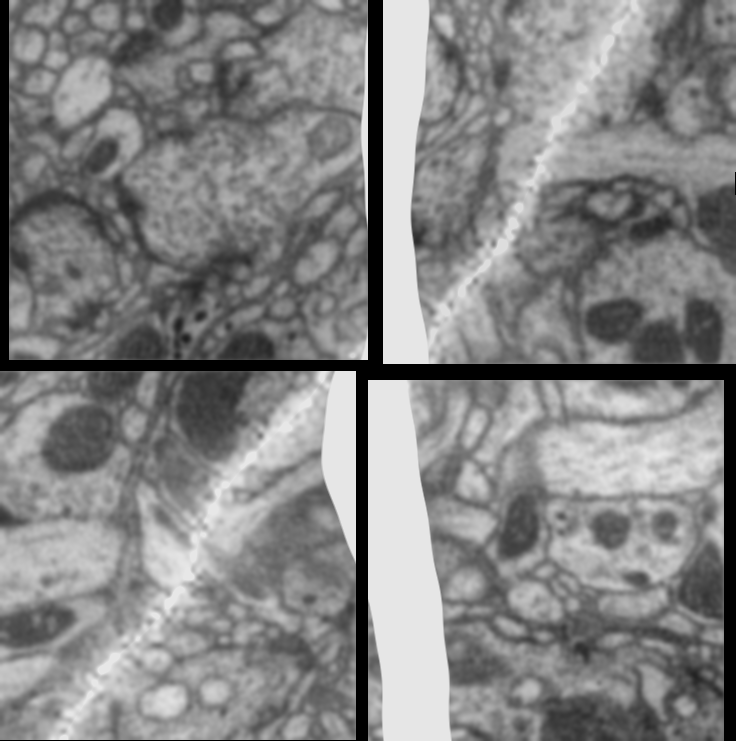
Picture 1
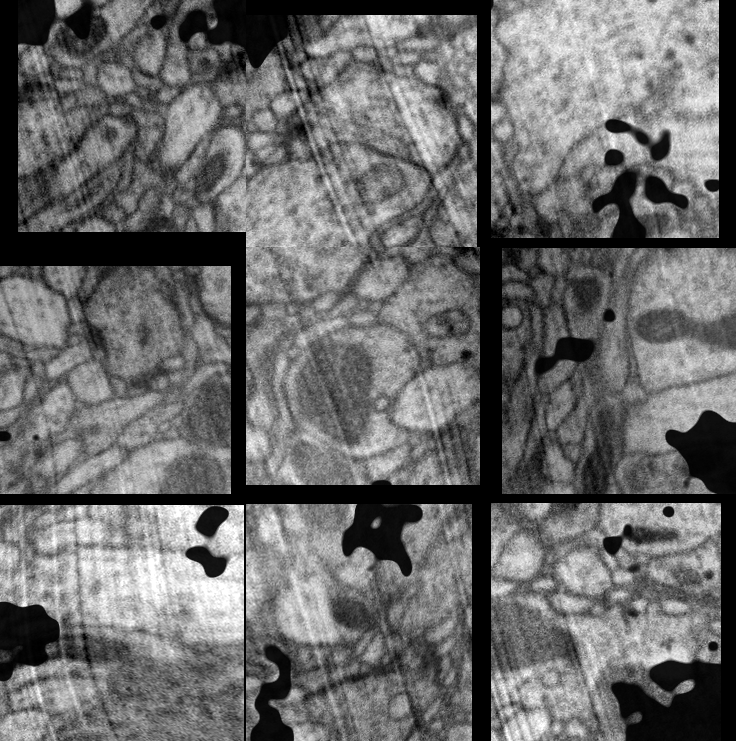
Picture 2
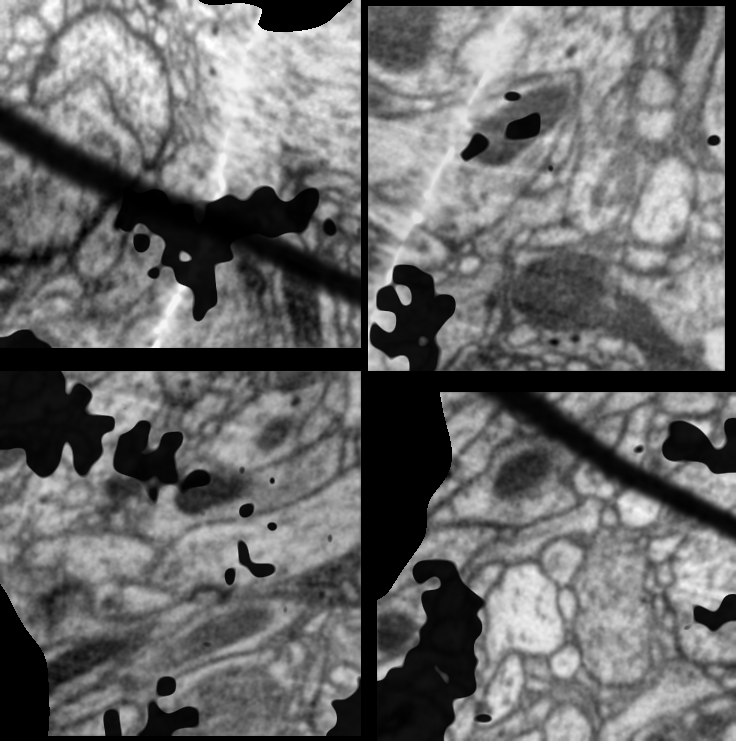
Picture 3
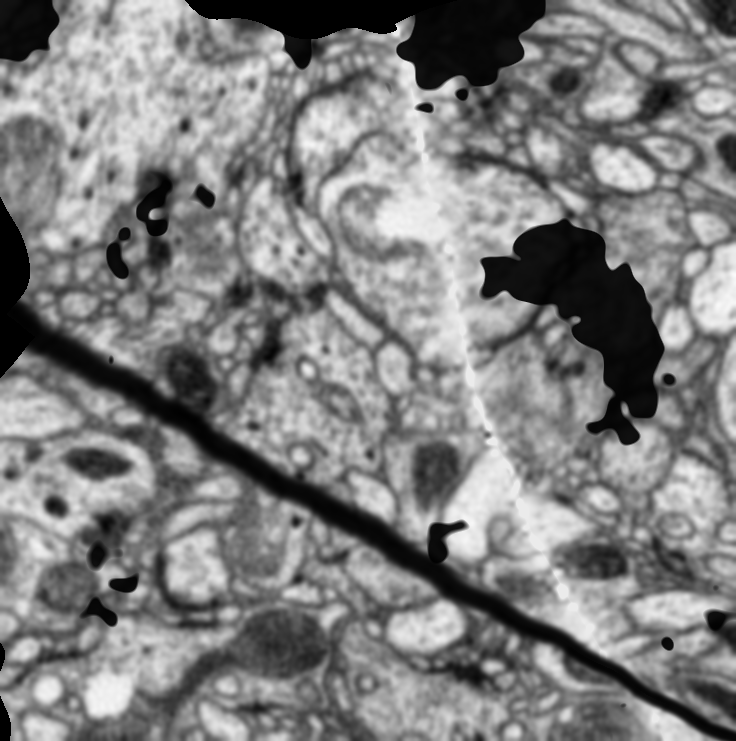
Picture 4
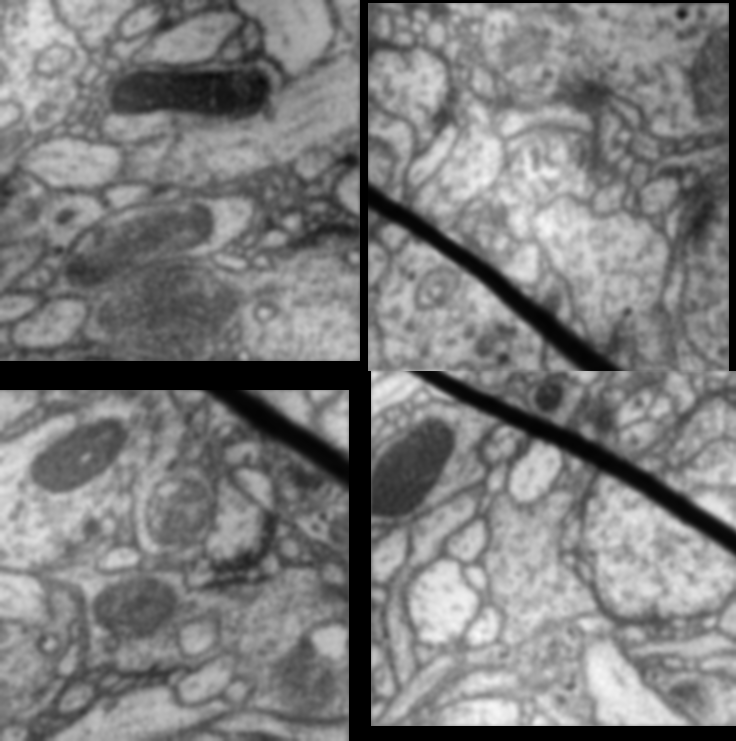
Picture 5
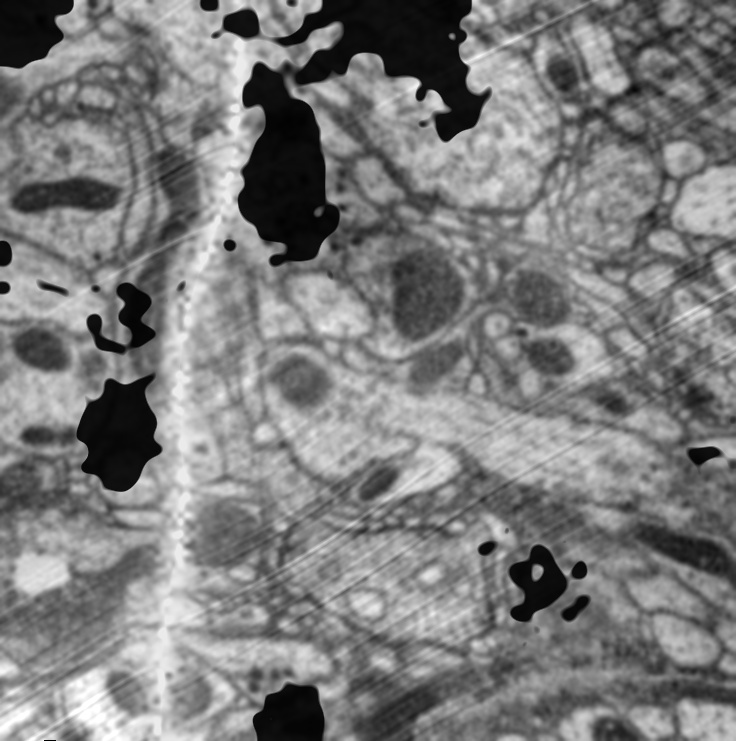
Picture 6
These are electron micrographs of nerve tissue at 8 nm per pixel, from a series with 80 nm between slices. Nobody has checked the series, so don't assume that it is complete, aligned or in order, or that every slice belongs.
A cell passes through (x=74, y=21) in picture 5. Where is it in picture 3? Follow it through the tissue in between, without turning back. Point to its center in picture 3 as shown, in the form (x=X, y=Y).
(x=569, y=739)

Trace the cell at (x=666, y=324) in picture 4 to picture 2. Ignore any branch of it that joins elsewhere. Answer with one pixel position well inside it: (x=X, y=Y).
(x=57, y=368)

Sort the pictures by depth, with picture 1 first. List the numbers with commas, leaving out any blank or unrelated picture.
1, 2, 6, 3, 4, 5

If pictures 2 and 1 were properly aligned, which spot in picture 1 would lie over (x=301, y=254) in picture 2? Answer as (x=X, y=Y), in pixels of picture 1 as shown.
(x=248, y=235)

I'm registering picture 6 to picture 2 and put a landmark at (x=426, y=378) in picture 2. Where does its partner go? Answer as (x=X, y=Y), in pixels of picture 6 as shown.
(x=334, y=281)

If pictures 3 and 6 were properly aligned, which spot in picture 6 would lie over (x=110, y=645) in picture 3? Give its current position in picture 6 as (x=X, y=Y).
(x=685, y=544)

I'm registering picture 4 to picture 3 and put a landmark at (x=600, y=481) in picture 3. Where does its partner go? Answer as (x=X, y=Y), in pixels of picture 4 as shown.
(x=682, y=158)

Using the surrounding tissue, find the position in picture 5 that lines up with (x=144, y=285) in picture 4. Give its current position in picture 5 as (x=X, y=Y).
(x=594, y=186)

